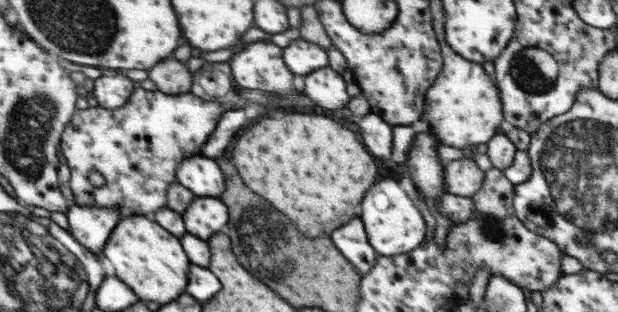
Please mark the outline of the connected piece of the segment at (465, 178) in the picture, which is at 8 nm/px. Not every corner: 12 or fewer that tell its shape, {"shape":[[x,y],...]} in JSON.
{"shape":[[471,158],[446,166],[446,191],[471,198],[485,172]]}

